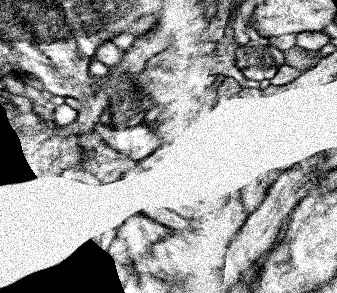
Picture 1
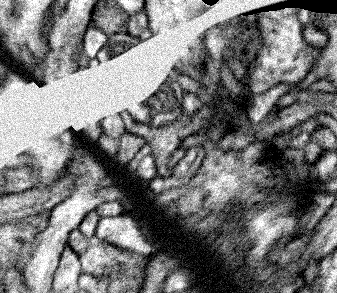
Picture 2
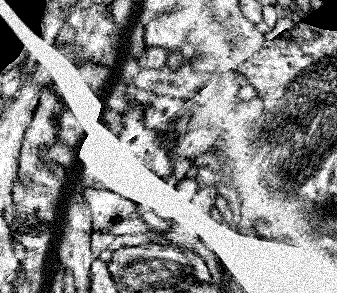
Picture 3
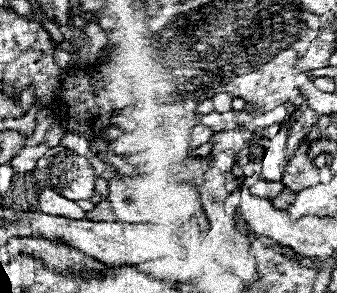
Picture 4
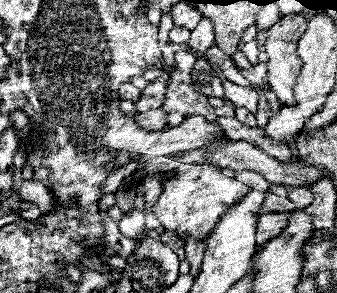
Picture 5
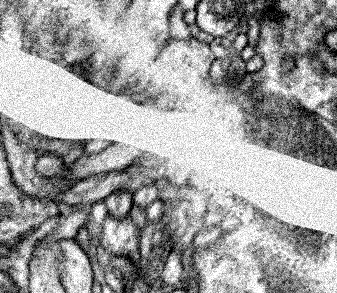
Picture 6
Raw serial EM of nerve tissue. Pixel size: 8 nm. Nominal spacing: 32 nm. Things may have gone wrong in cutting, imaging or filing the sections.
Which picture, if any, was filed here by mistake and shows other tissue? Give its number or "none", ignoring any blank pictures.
none

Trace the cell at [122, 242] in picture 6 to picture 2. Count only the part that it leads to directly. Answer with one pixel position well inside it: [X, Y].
[120, 229]

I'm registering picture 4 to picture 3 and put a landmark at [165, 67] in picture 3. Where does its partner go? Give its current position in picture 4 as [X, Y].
[224, 195]

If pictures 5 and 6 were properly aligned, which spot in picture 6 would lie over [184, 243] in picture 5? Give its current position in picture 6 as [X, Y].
[192, 36]

